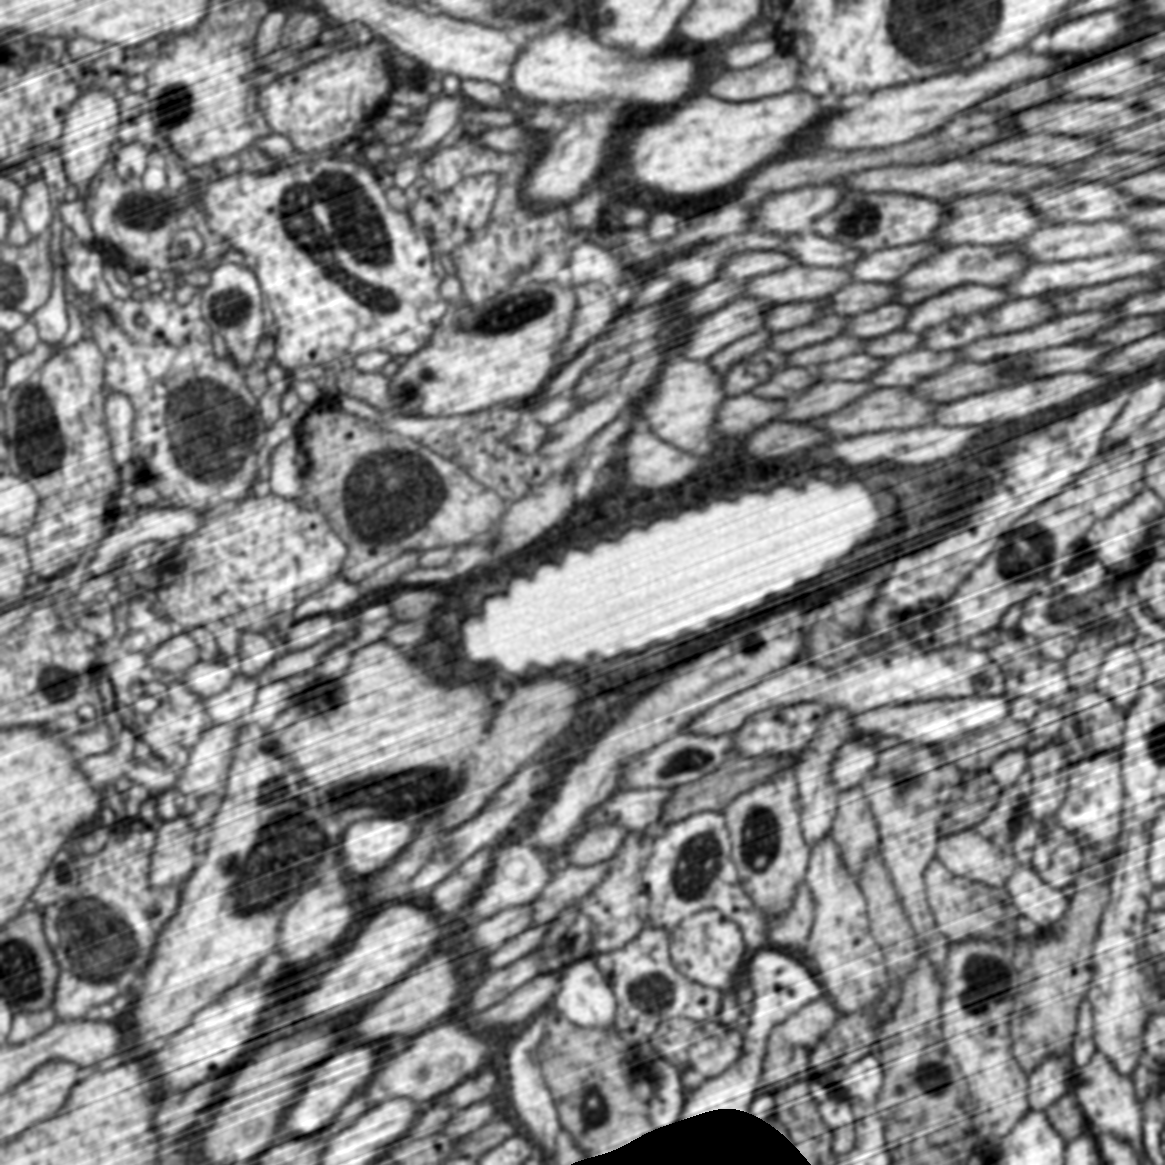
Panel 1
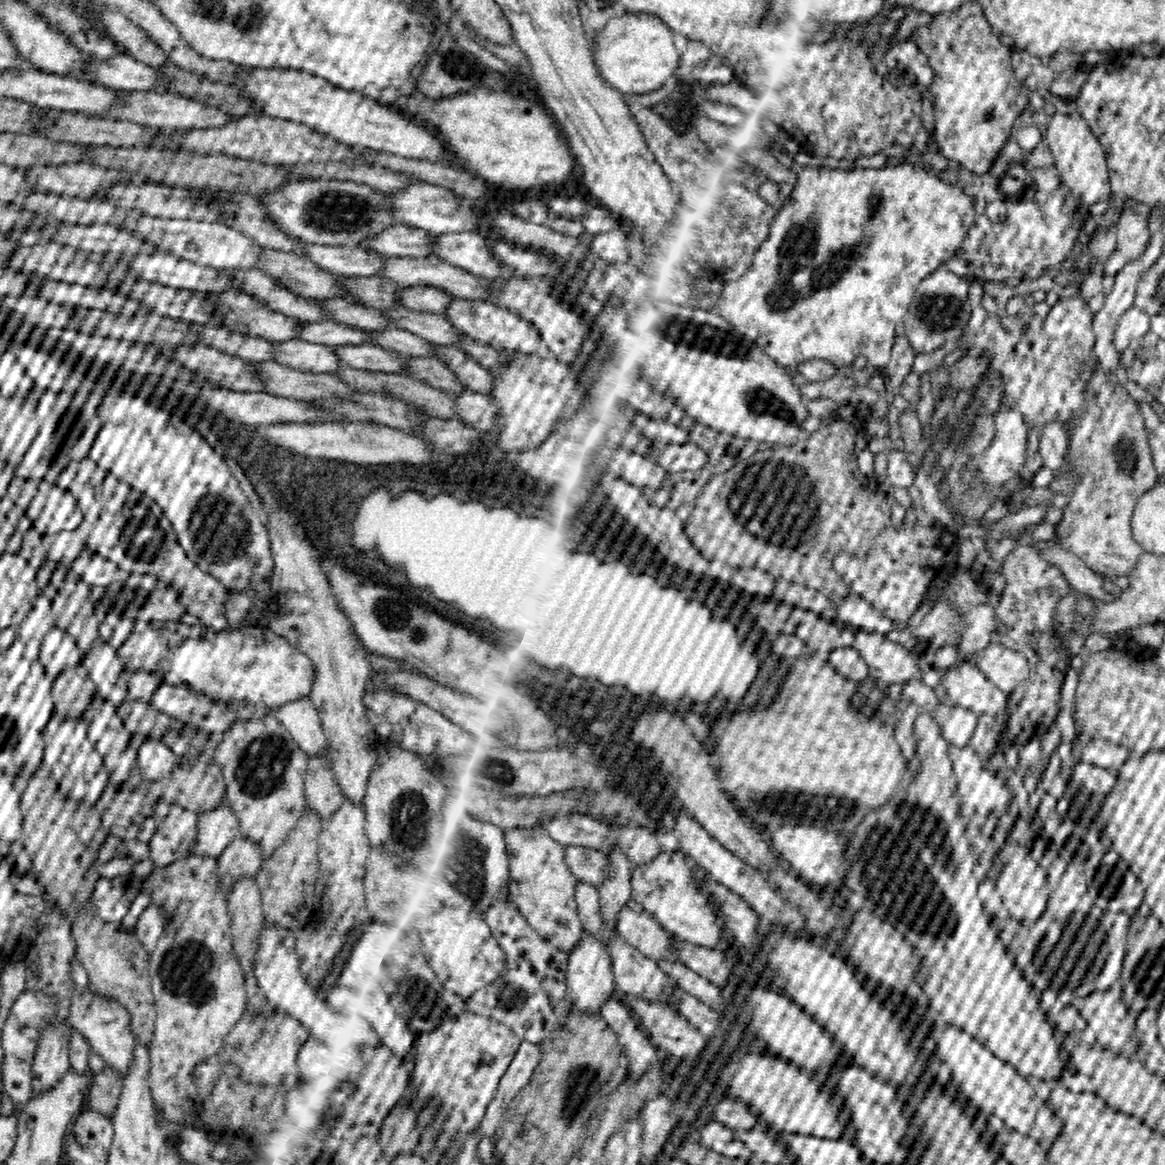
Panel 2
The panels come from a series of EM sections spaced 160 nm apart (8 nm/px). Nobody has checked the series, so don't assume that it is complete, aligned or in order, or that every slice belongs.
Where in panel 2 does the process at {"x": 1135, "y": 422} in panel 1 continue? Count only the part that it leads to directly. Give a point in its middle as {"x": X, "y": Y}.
{"x": 9, "y": 378}

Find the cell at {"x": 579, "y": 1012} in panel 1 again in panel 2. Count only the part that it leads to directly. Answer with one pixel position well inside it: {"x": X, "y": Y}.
{"x": 589, "y": 980}

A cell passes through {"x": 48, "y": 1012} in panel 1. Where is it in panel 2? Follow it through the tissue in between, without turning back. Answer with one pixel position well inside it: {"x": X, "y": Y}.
{"x": 1156, "y": 1059}

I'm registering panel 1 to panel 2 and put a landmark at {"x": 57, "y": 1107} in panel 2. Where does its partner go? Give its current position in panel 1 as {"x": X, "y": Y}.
{"x": 1111, "y": 1117}

